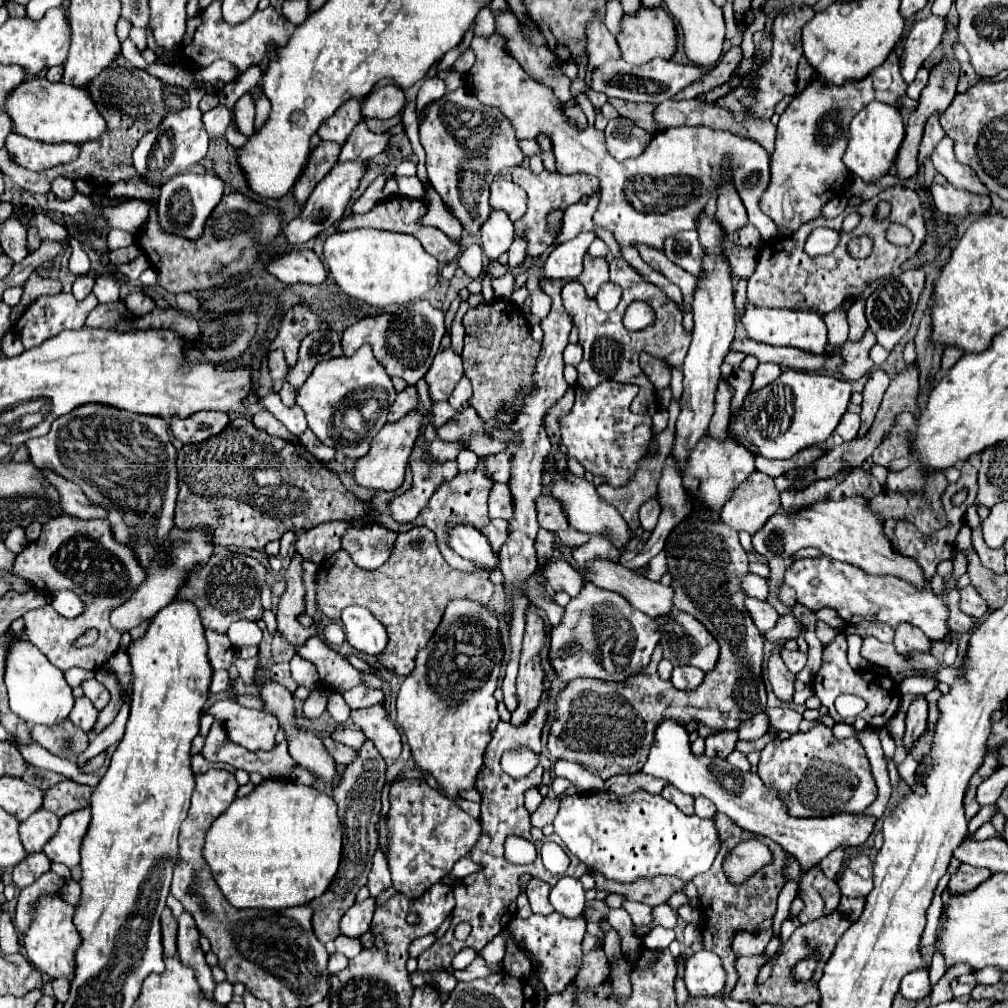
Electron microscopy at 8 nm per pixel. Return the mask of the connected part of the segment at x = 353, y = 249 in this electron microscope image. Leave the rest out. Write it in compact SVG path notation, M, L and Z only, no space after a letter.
M358 228L352 232L334 232L324 240L324 256L322 262L326 270L332 274L332 280L352 298L368 302L372 306L388 306L388 304L404 304L422 298L428 290L438 282L438 262L430 256L422 244L408 234L384 232L372 228Z

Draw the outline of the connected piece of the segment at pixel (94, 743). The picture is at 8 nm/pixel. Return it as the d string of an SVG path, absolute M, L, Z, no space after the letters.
M124 698L124 706L120 708L116 720L114 720L110 726L106 726L106 730L102 730L96 738L90 740L88 750L84 750L84 752L78 756L78 760L76 760L76 766L78 766L78 768L80 768L82 764L86 764L92 756L104 752L110 744L114 744L116 740L120 740L120 738L124 736L124 726L126 726L126 720L128 720L128 710L130 710L130 704L128 704L128 702L130 702L130 698Z

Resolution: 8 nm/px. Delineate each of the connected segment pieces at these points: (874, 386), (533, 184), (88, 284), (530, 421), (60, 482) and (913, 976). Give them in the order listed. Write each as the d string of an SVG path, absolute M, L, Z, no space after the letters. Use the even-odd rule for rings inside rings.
M876 370L876 372L870 374L870 378L868 378L866 386L864 386L864 392L862 392L862 396L864 396L862 414L860 414L862 416L862 426L860 426L858 436L864 436L868 432L868 428L872 426L874 414L876 414L880 402L882 402L882 396L884 396L888 384L890 384L890 378L888 378L888 374L884 370Z
M516 166L514 172L512 172L512 180L526 190L528 194L528 210L526 214L514 222L514 232L516 232L516 238L526 238L528 242L528 250L526 254L528 256L542 256L546 250L550 250L556 242L556 234L548 232L548 214L552 210L566 210L570 204L576 204L584 194L596 194L600 192L600 182L598 178L590 176L590 174L570 174L570 176L564 176L564 174L552 174L548 170L540 172L540 174L534 174L530 168L522 168L522 166Z
M88 274L88 276L80 276L80 278L76 278L76 282L74 282L74 288L72 288L72 294L74 294L74 298L78 298L78 300L84 300L90 292L92 292L92 286L94 286L94 278Z
M540 280L542 290L552 298L552 312L542 320L542 330L544 330L544 340L542 340L542 350L538 354L538 362L534 368L533 383L534 391L525 400L524 408L512 426L512 430L507 434L503 441L513 459L511 461L510 470L510 494L514 498L514 518L510 518L510 538L506 538L506 542L502 544L500 550L500 570L504 574L506 584L512 590L522 592L522 580L526 580L530 574L534 574L536 566L538 566L538 558L536 558L536 550L534 550L534 542L536 542L536 534L538 534L538 524L536 524L536 510L534 510L534 498L542 494L542 486L540 486L540 476L542 476L542 460L550 454L552 444L550 439L544 432L544 424L542 418L546 414L546 410L556 404L568 384L562 376L564 370L564 360L562 360L562 352L568 344L568 334L572 330L572 318L566 312L566 308L562 306L562 298L560 298L560 288L562 288L562 280ZM517 431L520 432L520 445L512 441L512 436Z
M44 470L46 478L50 480L50 484L54 484L60 492L60 498L62 498L62 508L66 514L72 514L72 516L78 516L78 518L84 518L84 520L90 520L90 518L106 518L106 510L102 510L100 506L94 506L80 490L78 484L66 480L66 478L60 478L58 474L50 472L50 470Z
M914 970L902 978L900 984L900 994L906 1000L924 1000L930 996L930 980L928 980L928 970Z

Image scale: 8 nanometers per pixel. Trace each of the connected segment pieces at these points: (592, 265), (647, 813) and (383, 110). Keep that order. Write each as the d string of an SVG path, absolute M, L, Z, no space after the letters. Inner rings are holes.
M586 254L586 258L584 258L584 270L582 270L582 274L580 274L580 278L578 278L578 282L584 286L584 290L586 290L586 296L590 296L590 298L594 298L596 296L596 292L598 292L598 288L604 284L608 280L608 262L604 260L604 258L590 258L588 254Z
M606 790L568 796L560 802L554 832L590 872L598 870L616 882L632 882L640 876L658 874L688 882L706 872L720 850L714 820L686 816L662 796L652 796L642 790L622 798Z
M382 86L372 90L362 100L362 116L364 118L380 118L388 120L396 116L404 108L404 92L396 86Z

